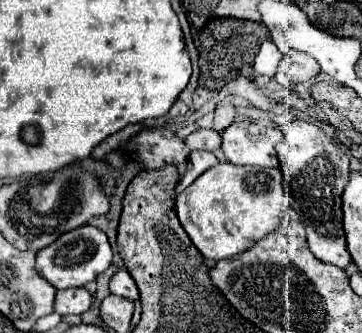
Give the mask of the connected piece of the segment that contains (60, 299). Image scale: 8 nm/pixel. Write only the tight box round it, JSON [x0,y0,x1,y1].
[55,288,93,314]

